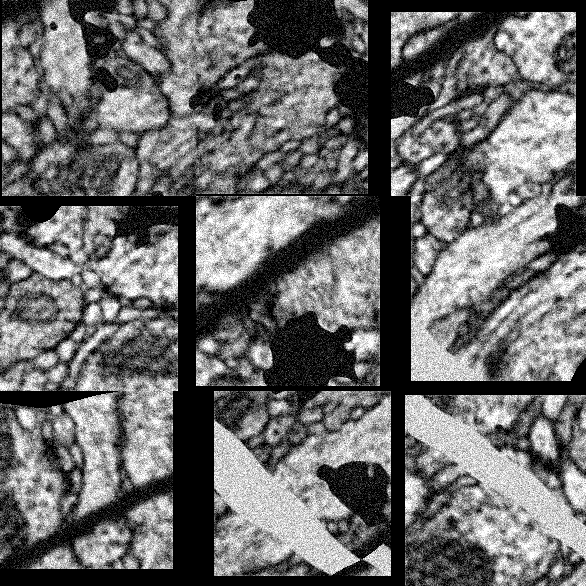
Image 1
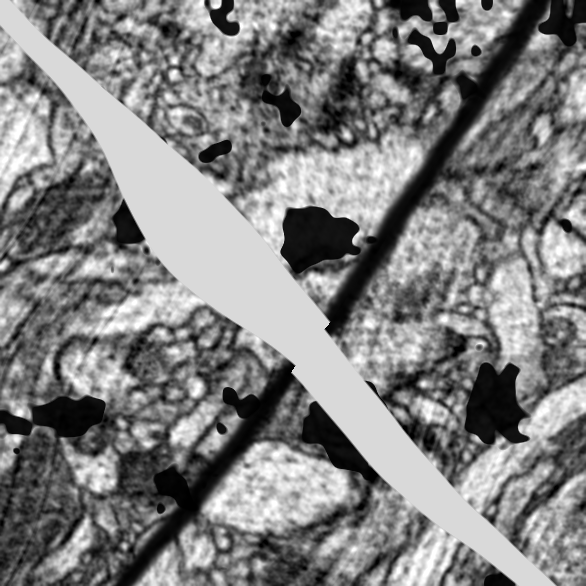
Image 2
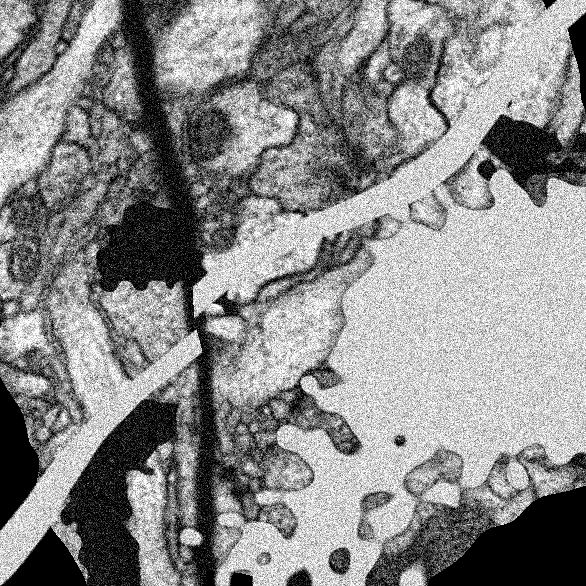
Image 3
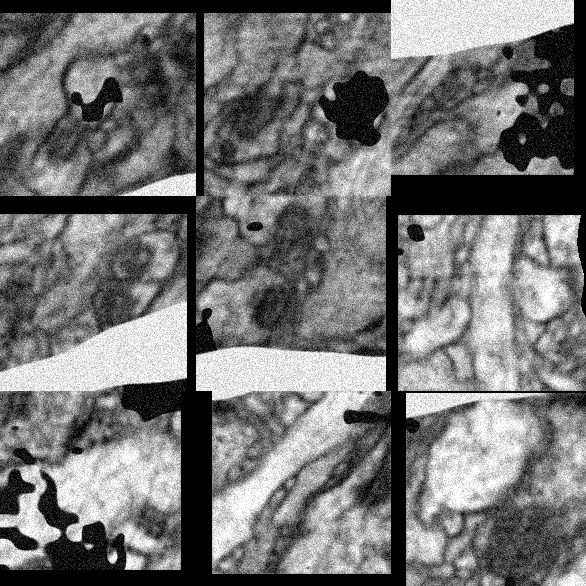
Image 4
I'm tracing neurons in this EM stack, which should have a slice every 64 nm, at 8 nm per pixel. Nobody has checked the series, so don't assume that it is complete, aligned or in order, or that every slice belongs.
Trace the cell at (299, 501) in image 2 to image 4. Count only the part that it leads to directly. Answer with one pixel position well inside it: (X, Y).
(477, 454)

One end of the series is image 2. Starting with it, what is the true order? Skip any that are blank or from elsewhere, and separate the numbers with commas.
2, 4, 3, 1

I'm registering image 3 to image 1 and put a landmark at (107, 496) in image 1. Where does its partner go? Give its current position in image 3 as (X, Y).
(142, 533)

